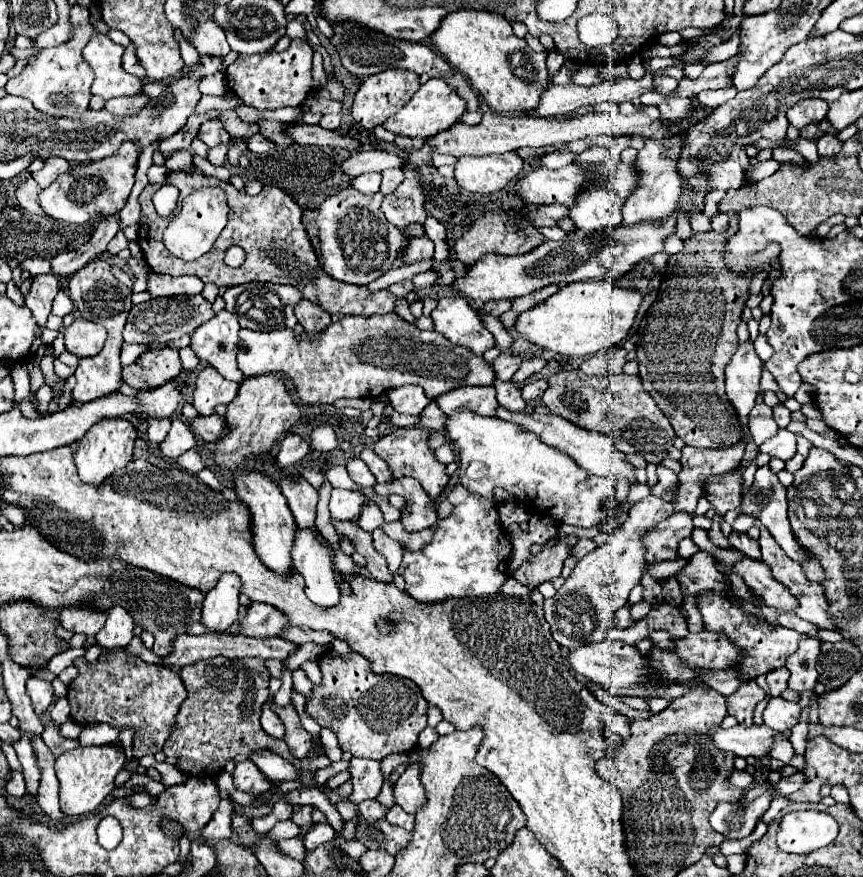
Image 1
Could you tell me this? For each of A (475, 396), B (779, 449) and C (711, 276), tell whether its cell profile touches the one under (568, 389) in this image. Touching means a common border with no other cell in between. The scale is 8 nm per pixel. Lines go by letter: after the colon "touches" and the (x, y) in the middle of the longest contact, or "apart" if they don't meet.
A: apart
B: apart
C: touches (657, 404)

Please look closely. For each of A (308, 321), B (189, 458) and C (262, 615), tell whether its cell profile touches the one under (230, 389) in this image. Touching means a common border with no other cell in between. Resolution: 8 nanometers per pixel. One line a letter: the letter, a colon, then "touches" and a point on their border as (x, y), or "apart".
A: apart
B: apart
C: apart

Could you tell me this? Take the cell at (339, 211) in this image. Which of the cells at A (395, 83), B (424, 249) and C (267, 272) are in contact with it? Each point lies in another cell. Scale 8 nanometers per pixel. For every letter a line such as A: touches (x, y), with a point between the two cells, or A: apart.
A: apart
B: touches (401, 250)
C: touches (340, 280)

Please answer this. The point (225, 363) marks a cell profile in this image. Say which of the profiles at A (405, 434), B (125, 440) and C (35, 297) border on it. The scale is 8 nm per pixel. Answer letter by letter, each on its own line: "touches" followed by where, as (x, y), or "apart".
A: apart
B: apart
C: apart

